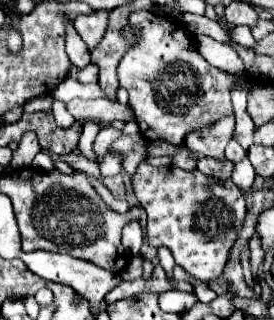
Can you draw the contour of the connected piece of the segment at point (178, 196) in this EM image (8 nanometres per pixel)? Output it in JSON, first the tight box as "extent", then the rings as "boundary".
{"extent":[133,163,245,281],"boundary":[[[141,163],[133,177],[139,205],[147,213],[147,239],[155,247],[169,247],[175,263],[201,281],[217,279],[223,273],[227,255],[235,245],[245,221],[245,195],[231,181],[203,175],[199,169],[185,171],[175,165],[153,167]]]}

